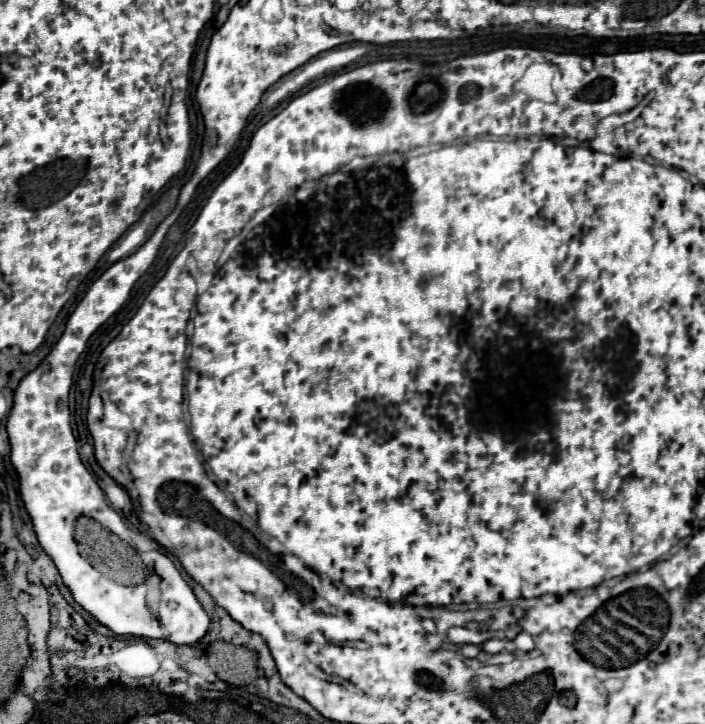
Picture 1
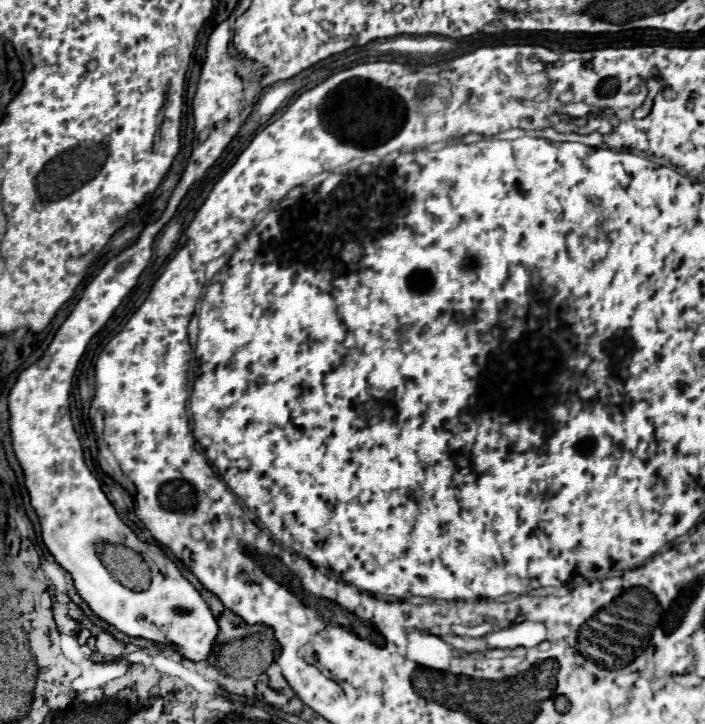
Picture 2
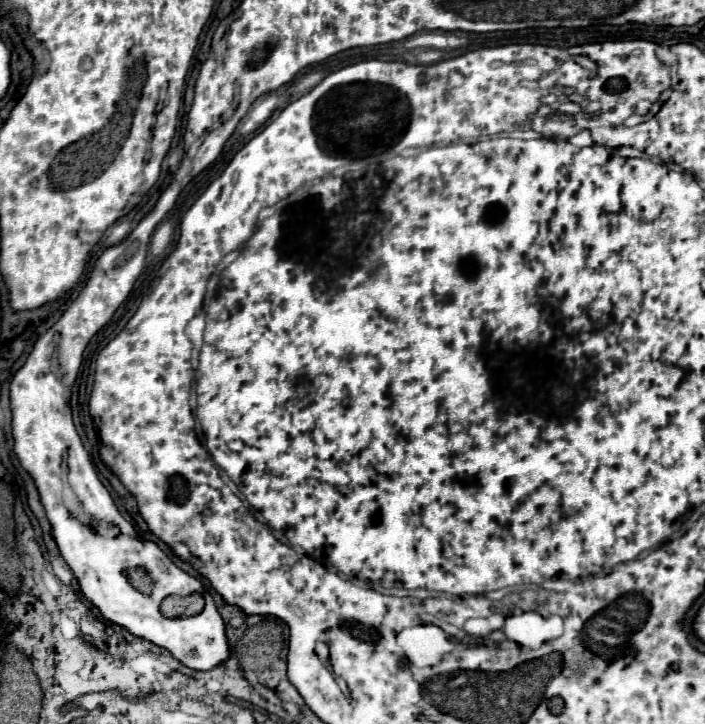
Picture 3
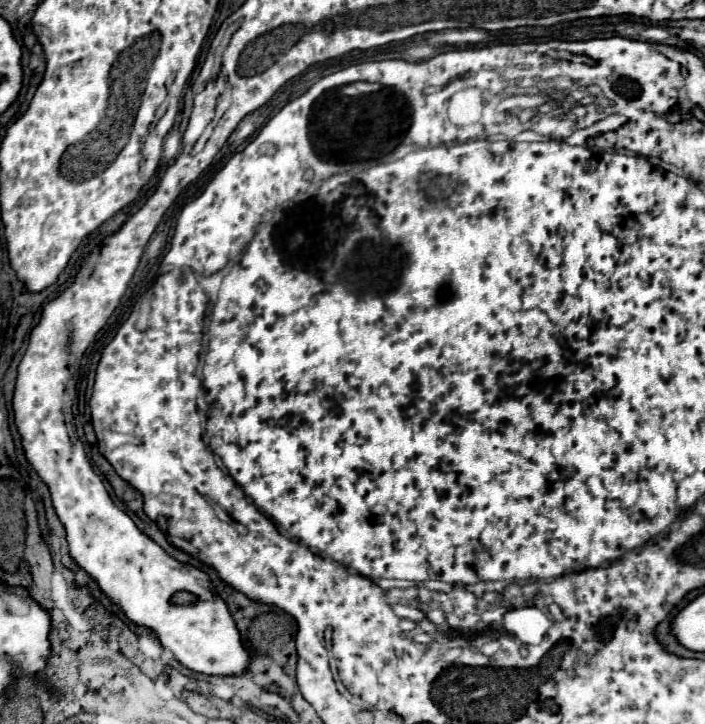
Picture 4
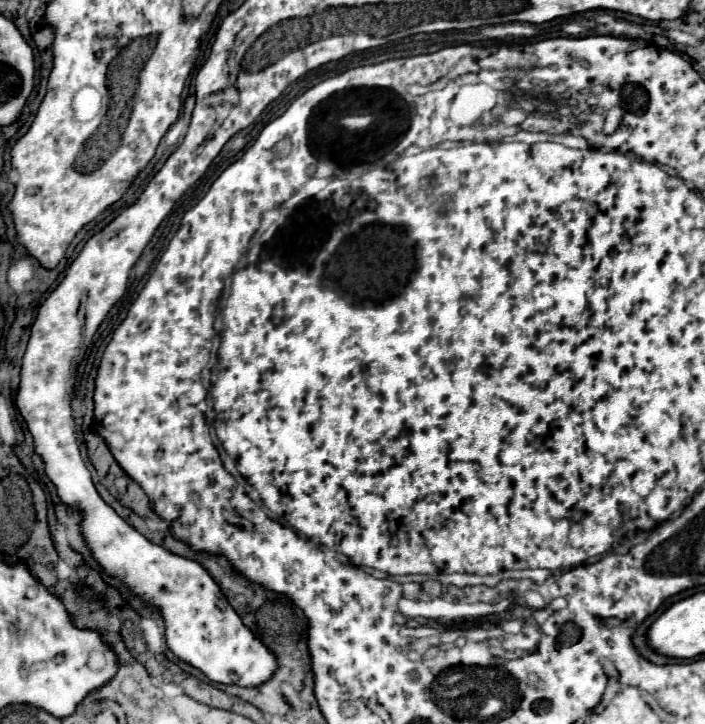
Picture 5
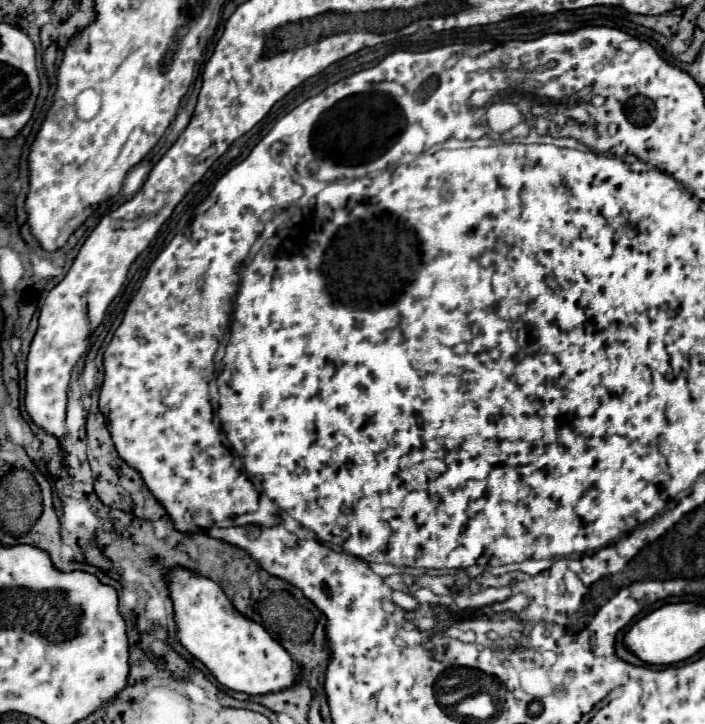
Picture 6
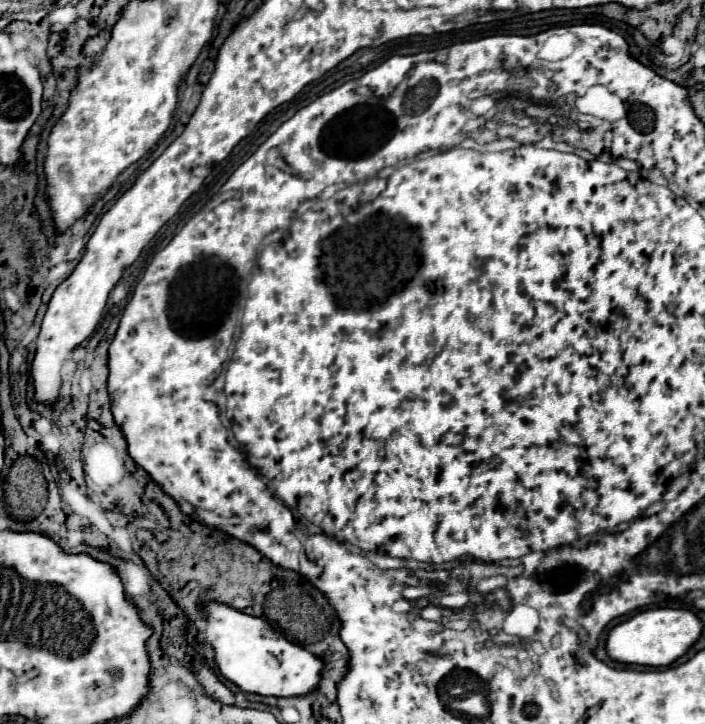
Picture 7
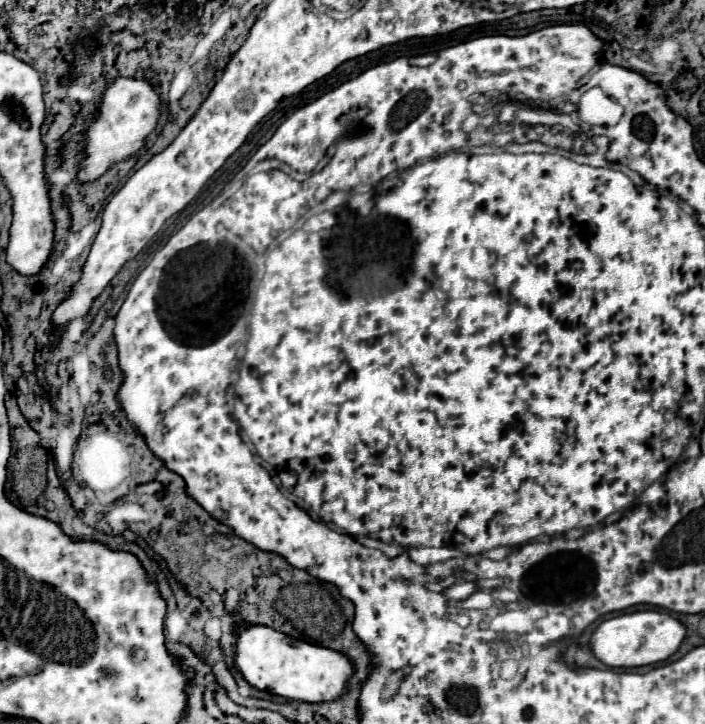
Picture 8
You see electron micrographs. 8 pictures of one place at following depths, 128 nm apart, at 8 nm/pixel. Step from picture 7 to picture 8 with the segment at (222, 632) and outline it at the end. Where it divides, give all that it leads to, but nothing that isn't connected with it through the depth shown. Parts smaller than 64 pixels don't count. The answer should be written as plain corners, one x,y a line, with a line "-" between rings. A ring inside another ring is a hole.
246,626
242,630
236,668
254,688
308,704
338,700
344,696
348,680
354,674
354,664
344,652
290,638
268,626

